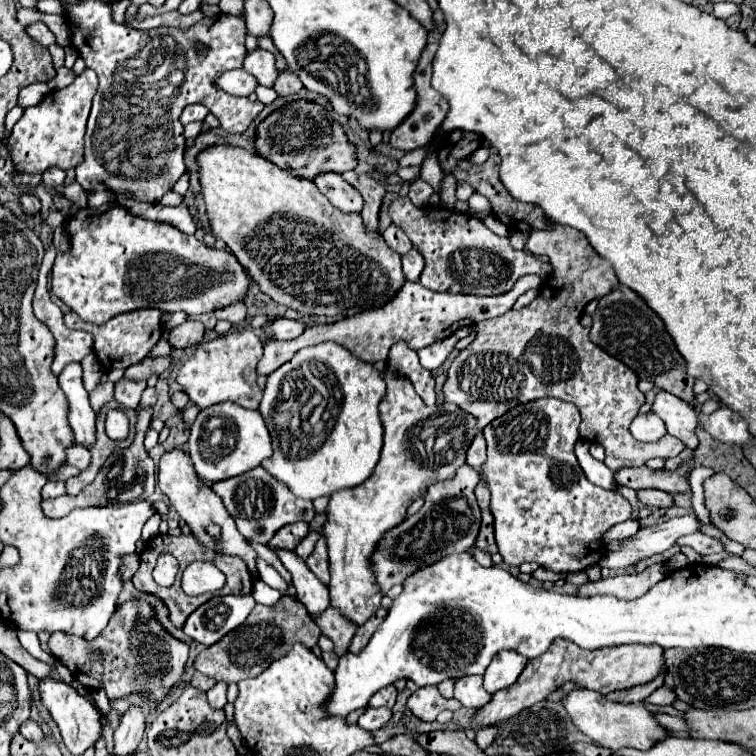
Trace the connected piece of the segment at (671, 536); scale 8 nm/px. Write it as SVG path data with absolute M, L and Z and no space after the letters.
M696 515L674 517L654 527L642 527L642 531L638 531L626 547L622 547L620 551L608 551L606 557L600 559L600 567L622 569L628 565L636 565L638 561L654 553L664 553L674 545L678 537L696 531L700 531L700 521L696 519Z

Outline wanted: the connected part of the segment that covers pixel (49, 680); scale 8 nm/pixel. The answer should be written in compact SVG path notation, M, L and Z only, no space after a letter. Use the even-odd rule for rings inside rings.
M50 673L48 677L40 679L38 689L40 689L40 701L46 707L46 711L50 713L52 721L58 725L64 745L68 747L70 753L82 755L90 745L94 745L98 741L98 737L102 735L100 713L82 695L78 695L78 691L74 687L68 687L62 681L56 681L54 675Z

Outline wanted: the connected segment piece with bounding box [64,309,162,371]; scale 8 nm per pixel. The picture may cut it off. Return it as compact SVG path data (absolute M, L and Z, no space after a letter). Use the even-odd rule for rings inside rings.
M136 309L136 311L120 313L120 315L112 317L106 325L98 327L98 325L92 325L92 323L84 323L74 311L68 311L64 315L64 323L68 327L76 327L76 329L92 333L92 337L94 337L94 355L100 359L100 363L106 371L124 369L124 367L140 363L144 357L148 357L152 347L162 337L162 321L160 319L162 319L160 309Z

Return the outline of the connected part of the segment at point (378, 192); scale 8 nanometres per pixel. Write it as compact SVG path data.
M348 171L342 175L354 189L360 191L360 195L364 197L364 209L360 211L362 219L364 219L364 227L368 233L378 233L378 213L386 195L386 189L374 181L368 175L358 175L354 171Z

